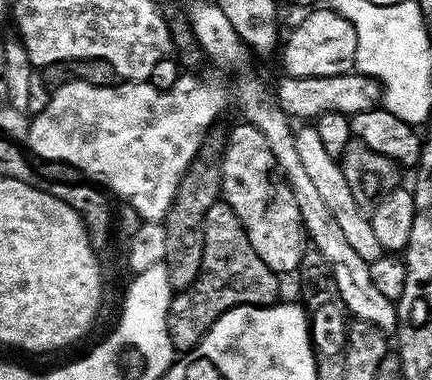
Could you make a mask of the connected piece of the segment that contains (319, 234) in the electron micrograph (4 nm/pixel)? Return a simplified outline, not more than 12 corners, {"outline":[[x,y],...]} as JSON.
{"outline":[[254,75],[232,87],[241,118],[268,141],[313,250],[357,321],[398,330],[395,300],[339,223],[296,153],[291,120]]}

